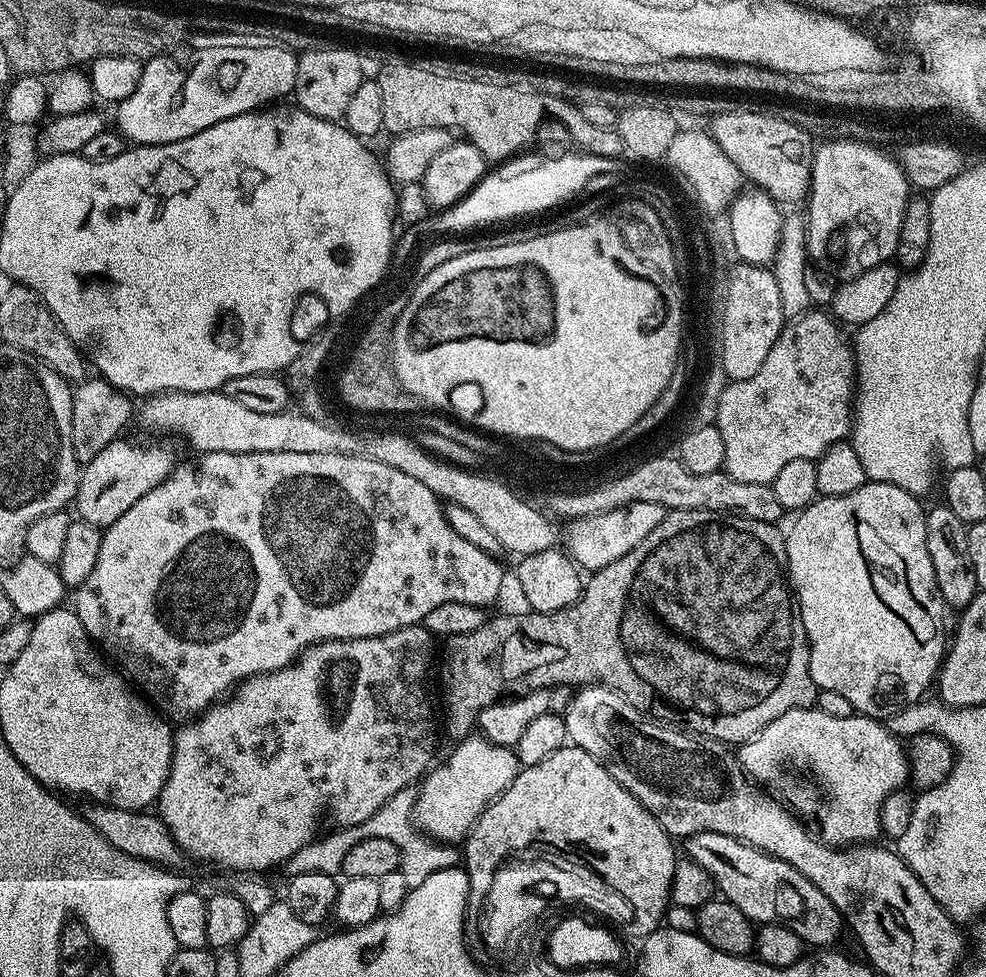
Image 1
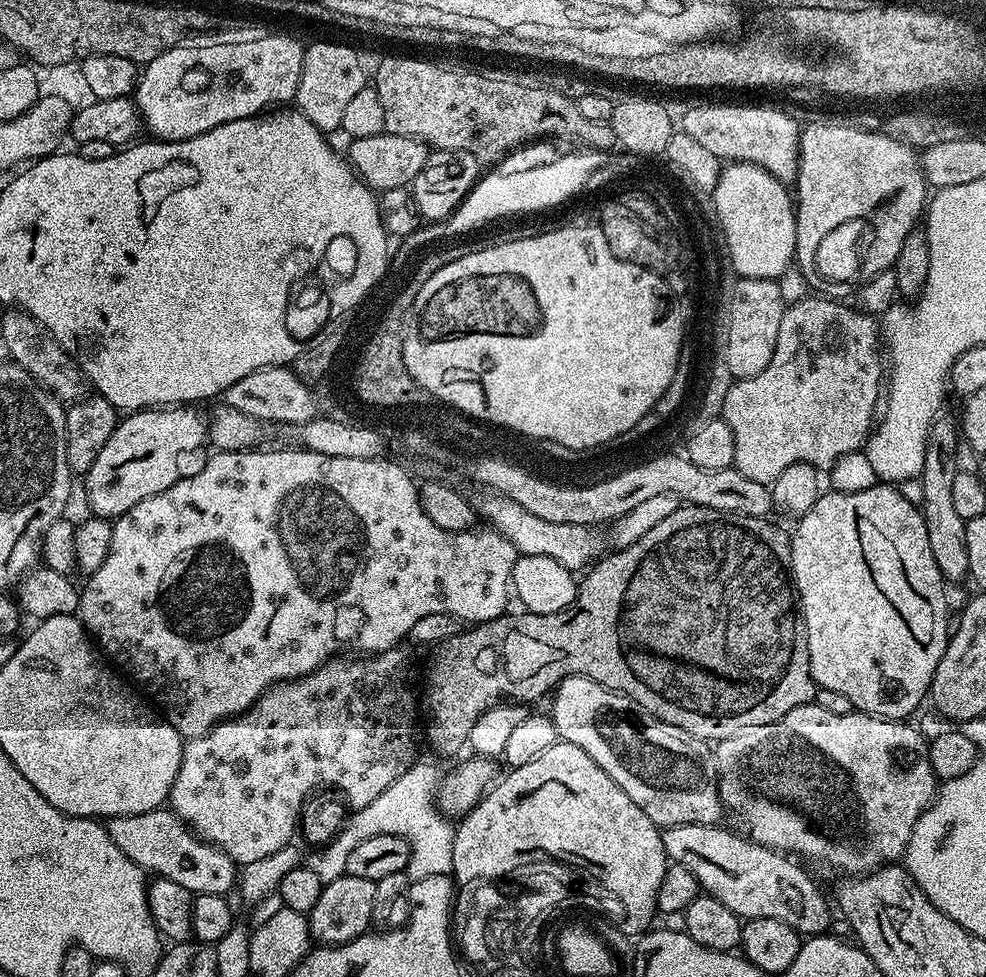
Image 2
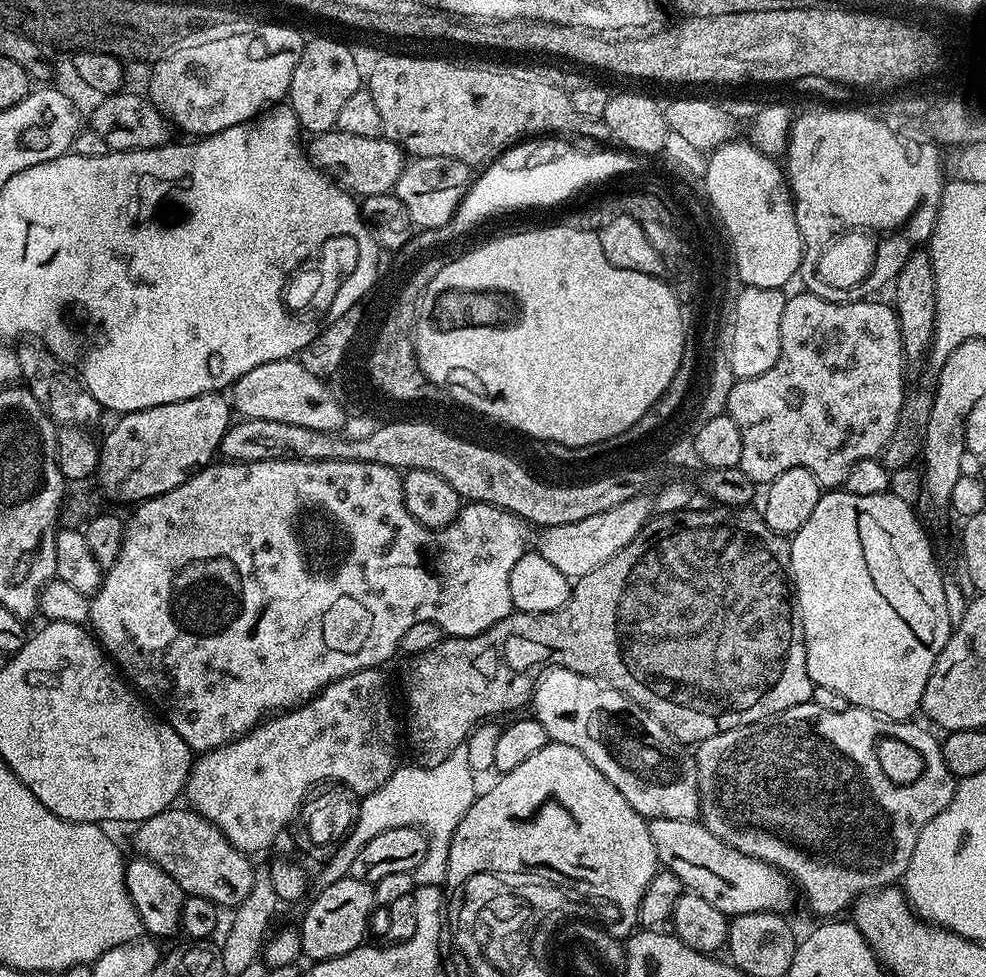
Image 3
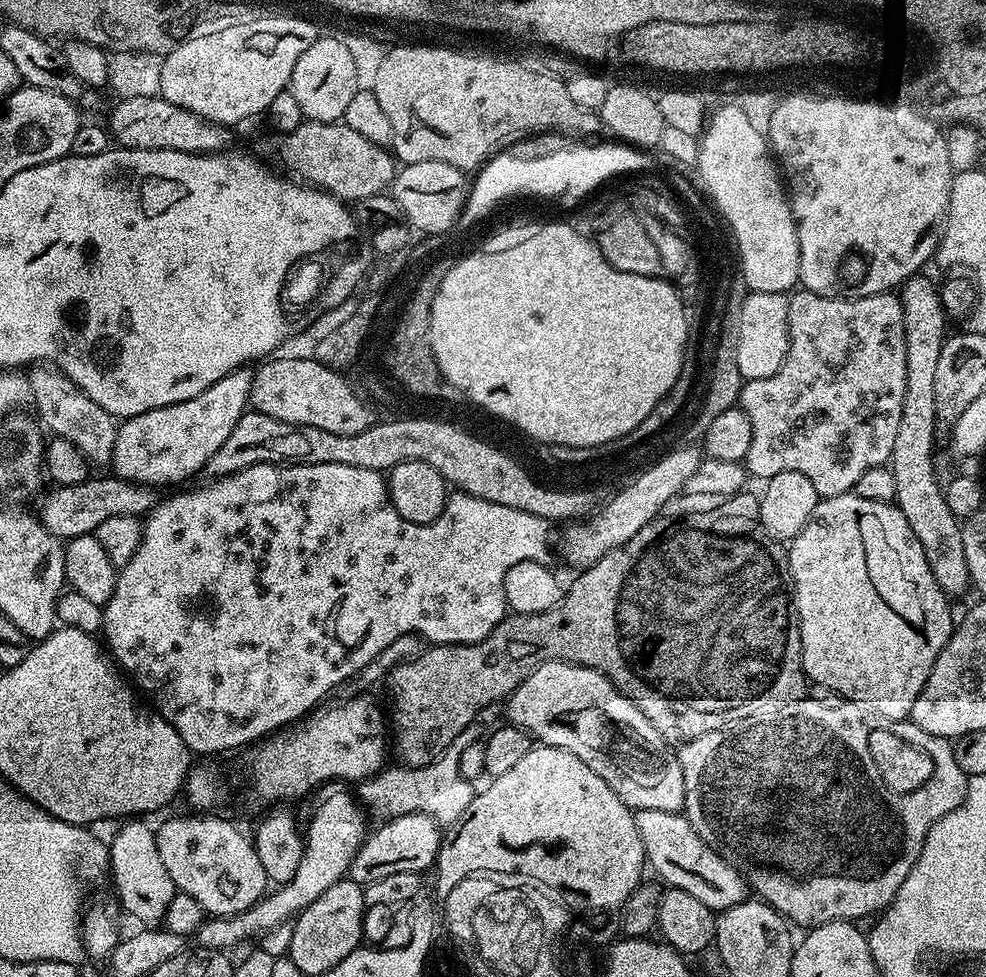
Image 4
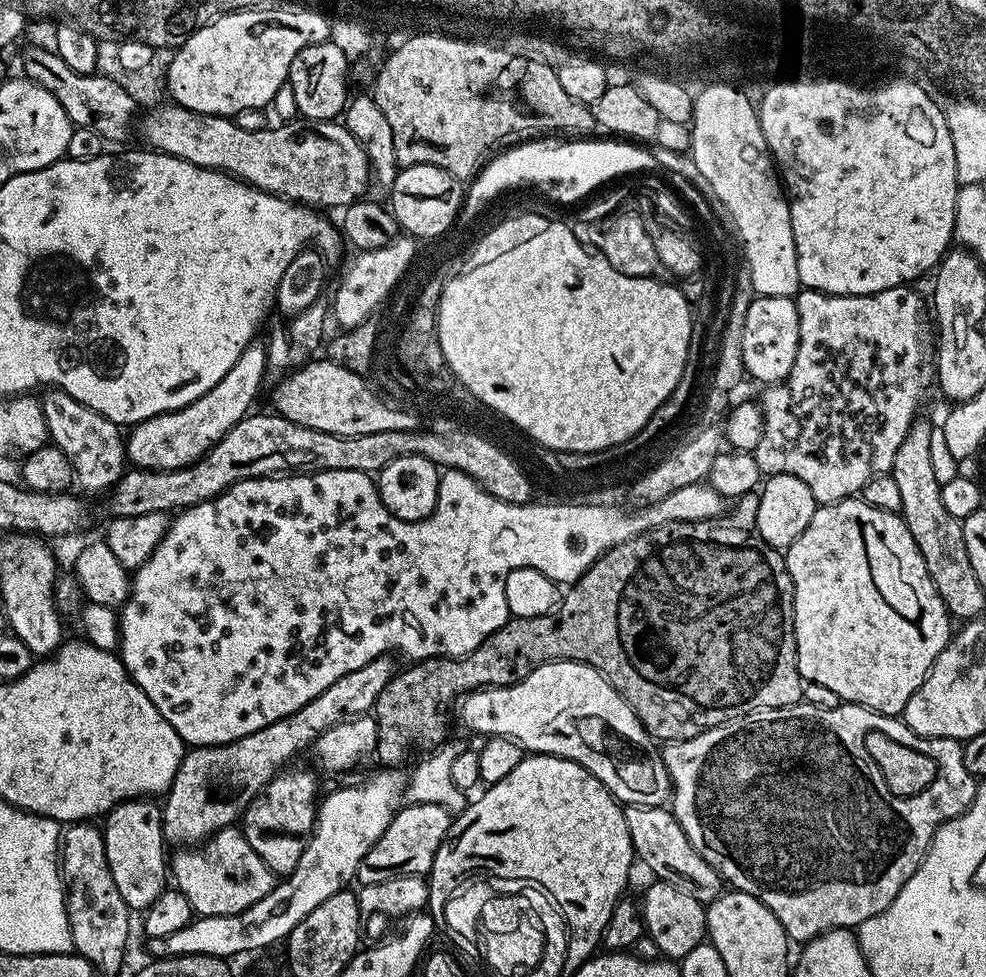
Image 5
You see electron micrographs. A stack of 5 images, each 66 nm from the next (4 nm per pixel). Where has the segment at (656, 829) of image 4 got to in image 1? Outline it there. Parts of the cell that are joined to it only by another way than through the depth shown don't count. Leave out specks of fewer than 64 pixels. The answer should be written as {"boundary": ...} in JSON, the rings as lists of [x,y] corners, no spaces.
{"boundary":[[[699,832],[687,837],[683,844],[688,851],[685,852],[687,859],[702,866],[702,870],[710,874],[719,895],[738,906],[748,920],[760,926],[785,924],[808,946],[835,945],[832,943],[839,938],[842,929],[840,911],[834,902],[830,902],[830,898],[826,898],[826,894],[822,894],[822,890],[818,890],[818,886],[814,886],[814,882],[794,870],[794,866],[726,834]]]}

